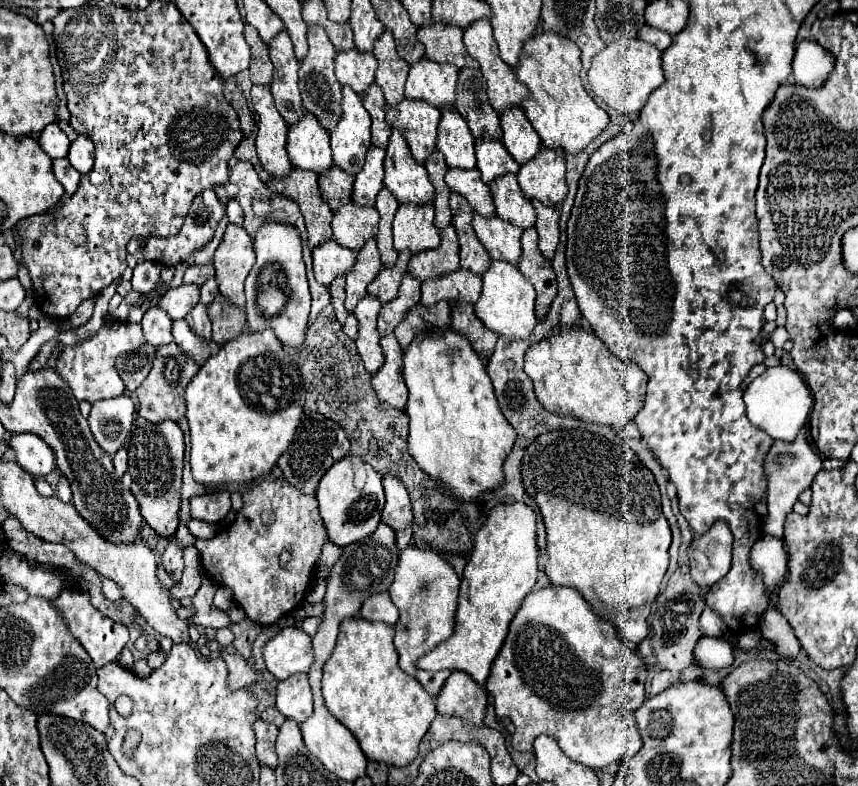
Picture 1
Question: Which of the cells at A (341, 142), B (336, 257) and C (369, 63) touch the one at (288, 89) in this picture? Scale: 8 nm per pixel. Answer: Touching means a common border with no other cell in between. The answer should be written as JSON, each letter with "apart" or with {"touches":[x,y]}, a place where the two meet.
{"A":"apart","B":"apart","C":"apart"}

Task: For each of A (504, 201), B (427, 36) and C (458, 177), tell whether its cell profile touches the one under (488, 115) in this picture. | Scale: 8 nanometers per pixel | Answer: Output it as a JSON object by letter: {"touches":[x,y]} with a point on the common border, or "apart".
{"A":"apart","B":{"touches":[469,68]},"C":"apart"}

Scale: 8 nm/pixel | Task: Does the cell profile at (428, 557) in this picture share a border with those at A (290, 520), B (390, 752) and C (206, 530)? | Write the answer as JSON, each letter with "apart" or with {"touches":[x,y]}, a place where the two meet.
{"A":"apart","B":{"touches":[404,670]},"C":"apart"}

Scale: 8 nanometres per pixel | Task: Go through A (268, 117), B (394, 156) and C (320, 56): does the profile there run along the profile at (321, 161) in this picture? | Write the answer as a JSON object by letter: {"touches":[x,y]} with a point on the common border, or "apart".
{"A":{"touches":[286,149]},"B":"apart","C":{"touches":[318,122]}}

